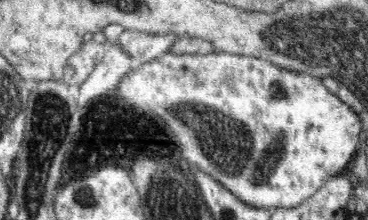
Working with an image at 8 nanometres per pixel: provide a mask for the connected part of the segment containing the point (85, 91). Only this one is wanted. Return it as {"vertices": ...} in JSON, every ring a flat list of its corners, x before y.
{"vertices":[[118,44,106,46,106,53,83,81,77,99,78,106,86,108,95,98,110,92,118,80,134,67,130,54]]}

